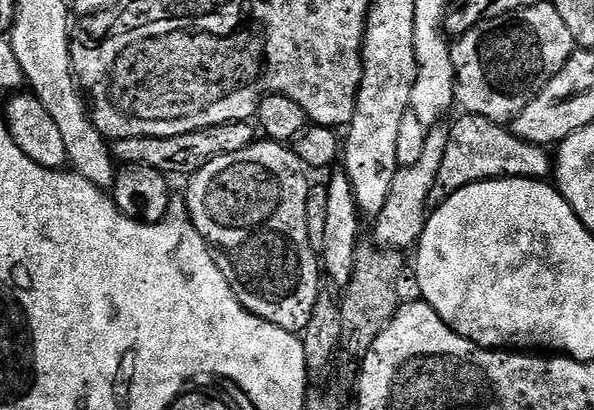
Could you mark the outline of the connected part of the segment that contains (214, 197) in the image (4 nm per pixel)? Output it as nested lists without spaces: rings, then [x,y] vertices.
[[[256,141],[250,147],[241,149],[237,153],[213,157],[213,161],[209,161],[196,175],[192,175],[186,180],[187,192],[185,192],[187,211],[191,214],[191,223],[197,229],[197,233],[210,246],[215,257],[215,264],[221,269],[225,281],[229,281],[231,292],[237,297],[237,301],[241,301],[241,305],[249,313],[253,313],[281,329],[296,333],[303,332],[305,325],[309,325],[309,317],[313,317],[313,305],[317,303],[317,297],[321,293],[321,287],[319,287],[321,260],[316,251],[309,245],[309,229],[305,229],[305,197],[307,196],[309,180],[303,174],[305,174],[304,168],[290,146],[270,141]]]

